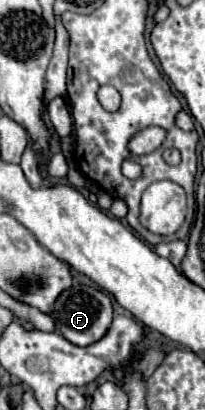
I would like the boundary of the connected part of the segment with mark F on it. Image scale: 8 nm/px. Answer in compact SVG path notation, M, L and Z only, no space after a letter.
M79 285L77 291L67 289L57 297L51 317L55 321L59 335L63 335L73 345L87 347L91 343L99 341L109 331L111 321L113 321L113 305L111 305L111 299L101 289L95 289L89 285Z

